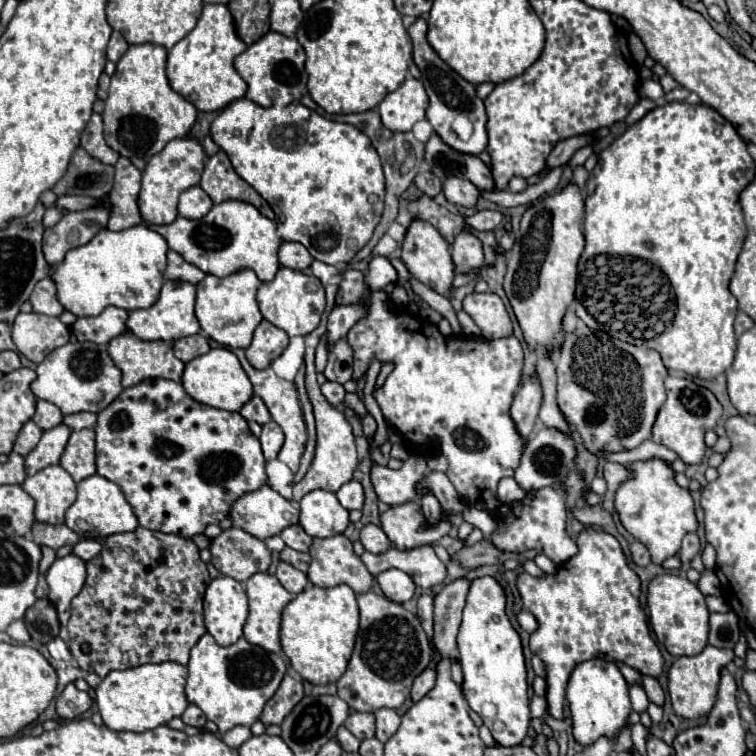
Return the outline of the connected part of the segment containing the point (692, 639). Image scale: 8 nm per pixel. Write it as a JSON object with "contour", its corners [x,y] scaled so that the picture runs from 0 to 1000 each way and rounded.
{"contour":[[[892,759],[868,762],[857,775],[857,815],[870,849],[876,849],[889,868],[918,868],[937,852],[939,810],[934,804],[931,786],[910,765]]]}

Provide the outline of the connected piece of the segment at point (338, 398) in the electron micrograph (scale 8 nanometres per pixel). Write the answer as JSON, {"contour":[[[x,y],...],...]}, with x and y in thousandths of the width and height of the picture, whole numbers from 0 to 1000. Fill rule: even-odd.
{"contour":[[[429,505],[426,508],[426,521],[434,526],[434,532],[437,534],[442,534],[442,537],[447,537],[452,529],[455,529],[455,521],[458,521],[458,516],[455,516],[455,511],[452,508],[444,508],[444,505]]]}

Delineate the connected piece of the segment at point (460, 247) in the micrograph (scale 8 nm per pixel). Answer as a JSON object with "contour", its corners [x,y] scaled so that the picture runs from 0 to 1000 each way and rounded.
{"contour":[[[622,304],[608,307],[598,323],[598,344],[603,349],[603,360],[619,360],[622,354],[638,352],[640,349],[638,320]]]}

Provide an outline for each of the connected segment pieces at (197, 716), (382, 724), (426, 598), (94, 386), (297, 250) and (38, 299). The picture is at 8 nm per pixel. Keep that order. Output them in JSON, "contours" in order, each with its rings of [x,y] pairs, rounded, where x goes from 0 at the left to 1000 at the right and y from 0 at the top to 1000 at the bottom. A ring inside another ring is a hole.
{"contours":[[[[251,931],[251,934],[243,939],[243,944],[241,944],[238,950],[243,952],[243,958],[259,960],[259,963],[270,963],[270,958],[272,958],[270,942],[267,942],[262,934],[257,934],[257,931]]],[[[503,937],[497,942],[497,976],[503,981],[511,981],[529,960],[529,947],[524,944],[524,939],[516,937]]],[[[558,786],[553,791],[553,817],[558,823],[561,836],[571,844],[574,831],[571,831],[571,788],[569,786]]],[[[90,452],[69,463],[48,487],[50,500],[42,505],[42,519],[53,529],[74,534],[82,548],[98,545],[135,545],[159,519],[159,489],[143,471],[140,460],[124,452]]],[[[373,320],[368,341],[373,352],[389,354],[389,357],[407,357],[415,344],[397,320]]],[[[66,365],[48,376],[48,381],[40,392],[40,399],[45,405],[45,413],[50,413],[50,415],[79,418],[85,413],[85,405],[74,394],[74,376]]]]}

